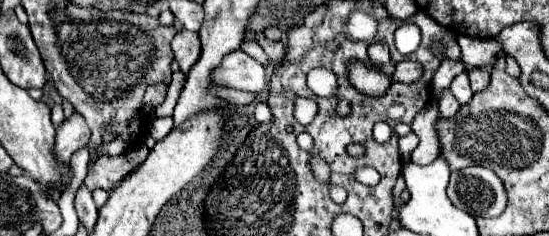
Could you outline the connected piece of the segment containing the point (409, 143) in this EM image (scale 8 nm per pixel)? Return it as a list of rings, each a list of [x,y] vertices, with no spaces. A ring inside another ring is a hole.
[[[409,133],[405,137],[399,139],[399,151],[401,151],[401,157],[405,163],[409,163],[409,157],[411,157],[411,151],[419,145],[419,137],[415,133]]]

